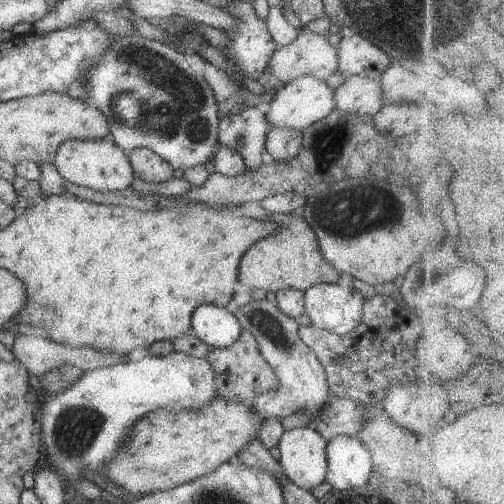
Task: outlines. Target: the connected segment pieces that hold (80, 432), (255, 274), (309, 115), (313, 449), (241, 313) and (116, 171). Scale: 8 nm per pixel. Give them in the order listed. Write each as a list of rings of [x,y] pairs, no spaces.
[[[172,351],[166,356],[158,356],[149,354],[143,359],[138,361],[126,361],[125,363],[120,363],[117,365],[112,365],[109,367],[102,367],[99,369],[94,369],[91,371],[83,372],[83,375],[76,381],[70,388],[64,389],[59,392],[52,400],[47,400],[41,408],[41,434],[44,434],[44,444],[47,448],[48,456],[50,456],[50,466],[54,467],[60,477],[64,480],[69,480],[70,478],[83,479],[80,475],[80,470],[82,466],[89,466],[93,471],[99,472],[105,467],[105,464],[115,455],[115,452],[125,447],[125,442],[127,441],[127,436],[132,430],[131,426],[143,415],[151,410],[156,410],[158,408],[172,408],[174,411],[201,409],[207,405],[212,399],[217,396],[217,388],[214,384],[215,370],[213,366],[209,364],[207,359],[194,358],[193,356]]]
[[[288,215],[280,221],[280,226],[282,225],[283,229],[258,239],[246,249],[238,265],[239,282],[247,289],[262,289],[275,293],[285,288],[305,291],[320,282],[336,283],[340,273],[321,256],[316,233],[305,218]]]
[[[312,75],[299,76],[276,91],[271,102],[263,107],[266,120],[272,127],[303,131],[335,109],[334,91],[325,81],[318,80]]]
[[[294,427],[291,430],[284,430],[277,444],[281,456],[279,463],[292,483],[311,491],[325,481],[328,470],[326,445],[327,440],[312,427]]]
[[[268,299],[254,300],[238,307],[236,318],[242,329],[251,332],[257,340],[262,356],[270,363],[279,380],[276,390],[257,396],[250,402],[251,408],[264,419],[274,417],[279,420],[299,411],[313,419],[325,404],[332,398],[329,396],[327,374],[321,362],[311,348],[300,338],[299,324],[296,318],[286,316],[273,301]]]
[[[112,137],[63,142],[58,147],[52,163],[66,182],[103,193],[124,190],[136,179],[129,155],[112,140]]]

